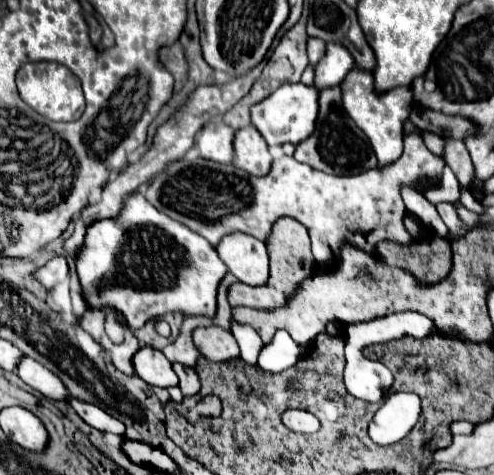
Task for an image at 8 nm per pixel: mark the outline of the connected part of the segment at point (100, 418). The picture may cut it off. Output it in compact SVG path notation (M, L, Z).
M68 400L68 402L78 412L78 416L84 418L84 422L94 426L96 430L112 432L112 434L118 434L118 436L120 436L120 430L122 430L124 438L126 438L126 426L122 422L118 422L114 416L110 416L108 412L104 412L104 410L96 408L96 406L90 406L86 402L74 402L74 400Z

